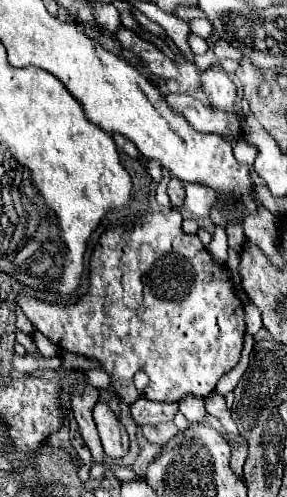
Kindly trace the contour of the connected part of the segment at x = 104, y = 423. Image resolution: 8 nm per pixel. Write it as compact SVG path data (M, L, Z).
M97 403L93 407L93 419L105 453L113 459L123 457L129 449L129 437L125 427L121 427L117 415L111 411L111 407L107 403Z

